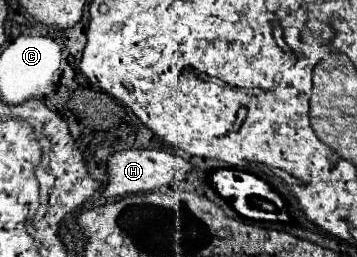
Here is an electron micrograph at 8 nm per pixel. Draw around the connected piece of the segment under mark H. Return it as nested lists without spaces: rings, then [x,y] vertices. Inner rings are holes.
[[[122,150],[114,152],[106,160],[106,170],[108,170],[108,180],[104,186],[102,196],[106,198],[116,198],[116,196],[126,196],[126,194],[138,194],[138,192],[148,192],[160,186],[166,186],[174,180],[178,174],[190,172],[190,164],[170,152],[164,150]]]

